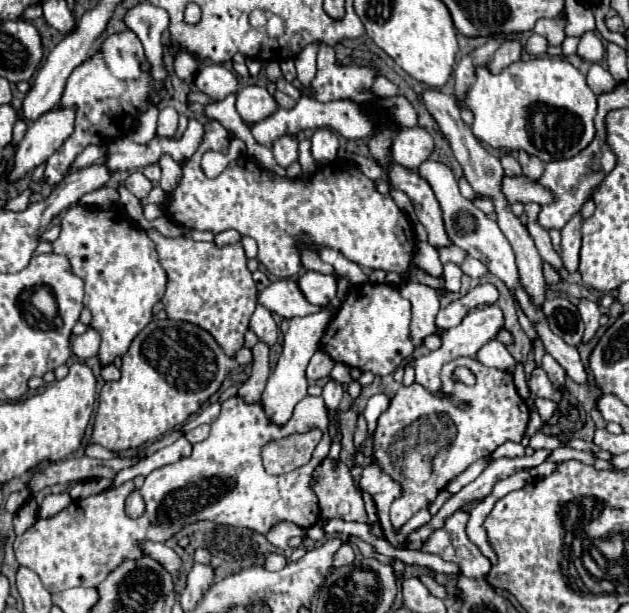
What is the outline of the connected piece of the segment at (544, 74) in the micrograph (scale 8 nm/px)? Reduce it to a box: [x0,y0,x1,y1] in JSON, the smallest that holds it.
[458,56,596,162]

